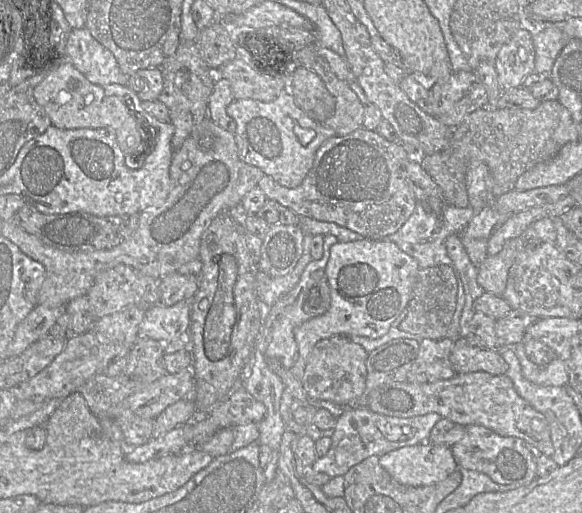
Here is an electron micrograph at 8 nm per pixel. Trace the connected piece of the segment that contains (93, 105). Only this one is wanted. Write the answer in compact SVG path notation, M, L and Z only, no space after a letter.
M65 60L51 71L35 88L33 96L46 114L53 126L59 129L78 128L111 128L113 129L119 148L124 156L134 158L144 149L144 137L149 141L149 132L143 128L143 139L137 128L134 111L124 103L124 97L106 96L104 88L91 83L75 66Z

